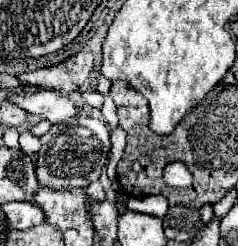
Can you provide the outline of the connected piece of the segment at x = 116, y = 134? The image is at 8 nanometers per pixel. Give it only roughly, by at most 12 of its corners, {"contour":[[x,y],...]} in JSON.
{"contour":[[116,127],[110,131],[112,149],[108,169],[116,169],[124,147],[126,131]]}

